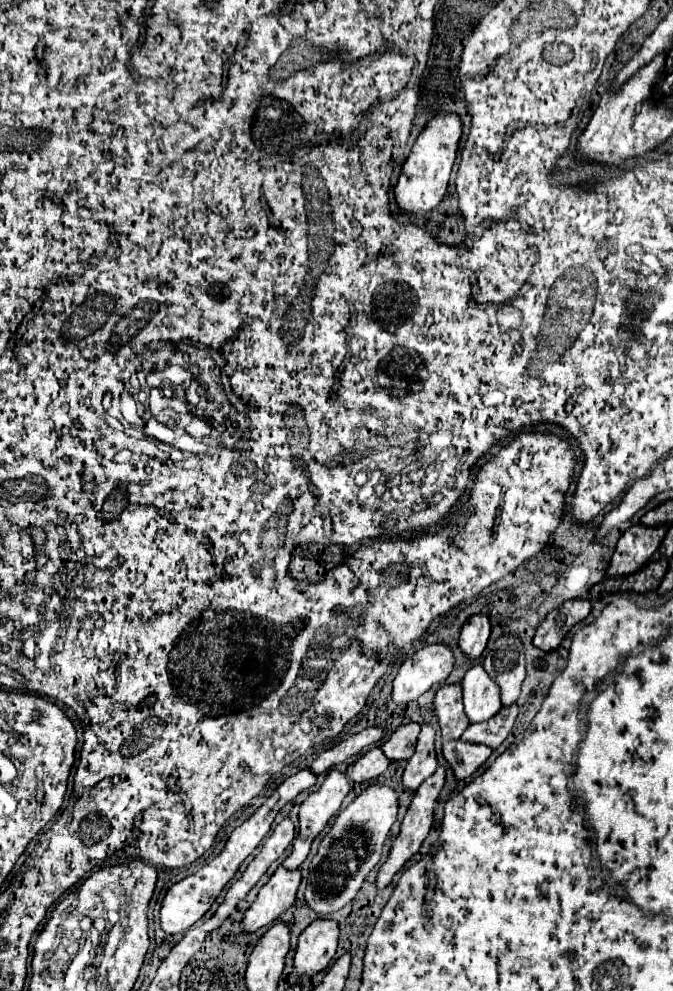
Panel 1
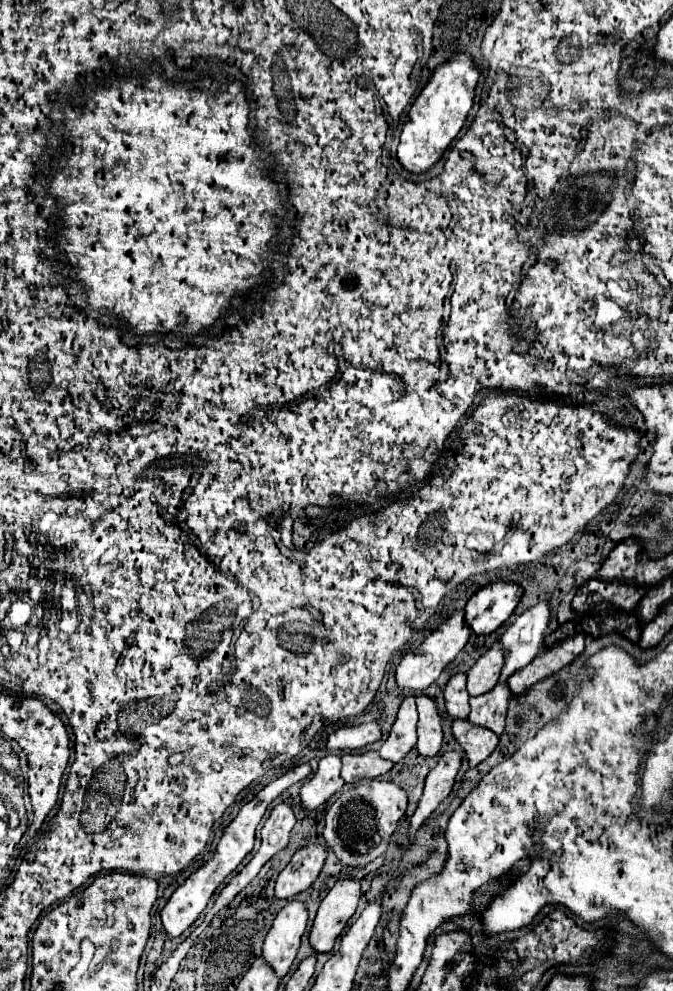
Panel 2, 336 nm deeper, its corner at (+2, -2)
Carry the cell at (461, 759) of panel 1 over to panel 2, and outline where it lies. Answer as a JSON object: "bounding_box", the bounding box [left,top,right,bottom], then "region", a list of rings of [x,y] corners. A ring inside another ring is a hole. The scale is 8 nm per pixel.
{"bounding_box":[452,720,498,768],"region":[[[454,720],[452,732],[460,746],[464,748],[464,752],[468,754],[472,768],[486,760],[498,744],[498,736],[494,732],[490,732],[488,728],[478,728],[468,720]]]}

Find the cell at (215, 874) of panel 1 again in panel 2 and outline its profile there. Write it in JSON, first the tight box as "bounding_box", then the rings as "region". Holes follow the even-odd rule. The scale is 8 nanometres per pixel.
{"bounding_box":[160,764,310,936],"region":[[[300,764],[300,766],[296,766],[294,770],[286,772],[282,778],[278,778],[278,780],[270,782],[268,786],[264,786],[248,804],[244,804],[244,806],[240,808],[238,816],[226,826],[220,842],[218,842],[218,846],[216,846],[214,856],[212,856],[200,870],[196,870],[182,886],[178,886],[176,892],[170,896],[168,904],[162,908],[160,917],[164,928],[166,928],[166,932],[168,932],[168,936],[180,936],[186,928],[190,928],[190,926],[194,924],[194,920],[196,920],[196,918],[202,914],[202,910],[206,908],[206,904],[208,904],[210,896],[214,894],[214,890],[222,884],[222,880],[224,880],[228,874],[232,874],[232,872],[238,868],[238,864],[240,864],[240,862],[246,858],[246,854],[254,848],[254,830],[256,830],[258,822],[262,820],[268,804],[270,804],[276,796],[280,796],[286,788],[290,788],[292,784],[296,784],[296,782],[300,782],[300,780],[306,780],[308,774],[310,774],[310,766],[308,766],[308,764]]]}

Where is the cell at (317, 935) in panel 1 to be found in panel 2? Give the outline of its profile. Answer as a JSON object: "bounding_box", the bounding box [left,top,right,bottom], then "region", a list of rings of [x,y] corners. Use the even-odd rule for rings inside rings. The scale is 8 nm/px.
{"bounding_box":[310,878,360,952],"region":[[[344,878],[334,884],[334,888],[322,900],[312,924],[310,944],[314,952],[330,952],[334,948],[336,938],[356,912],[358,900],[360,900],[358,880]]]}

